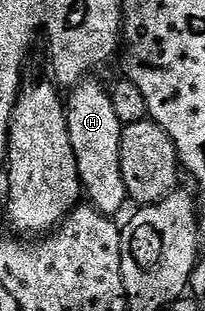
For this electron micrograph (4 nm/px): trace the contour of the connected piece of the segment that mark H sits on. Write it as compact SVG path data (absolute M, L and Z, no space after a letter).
M79 81L71 89L75 90L71 92L70 98L68 94L68 101L65 103L68 136L72 136L72 152L76 152L78 175L82 181L82 189L89 205L96 207L102 214L118 216L118 213L122 210L122 205L128 202L126 185L122 179L122 169L120 168L120 148L122 147L124 123L118 117L111 95L107 91L105 94L96 83L90 81Z

